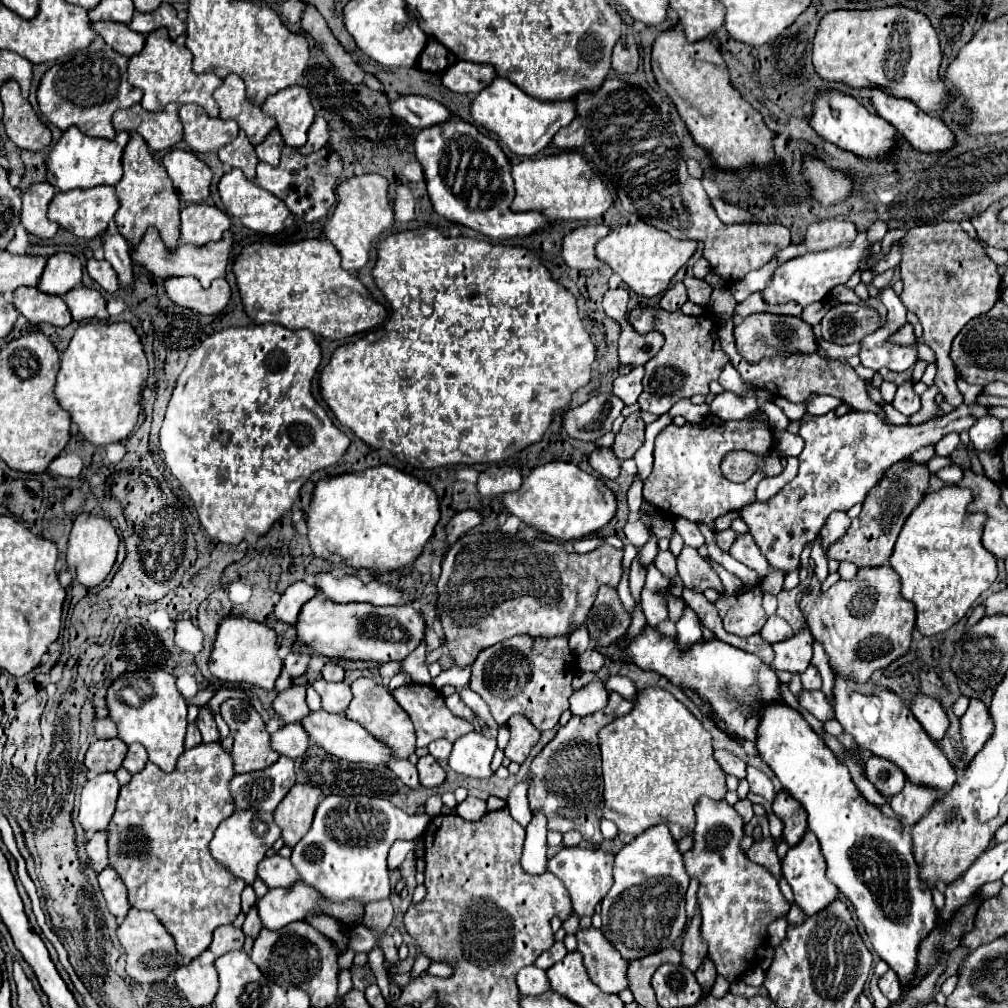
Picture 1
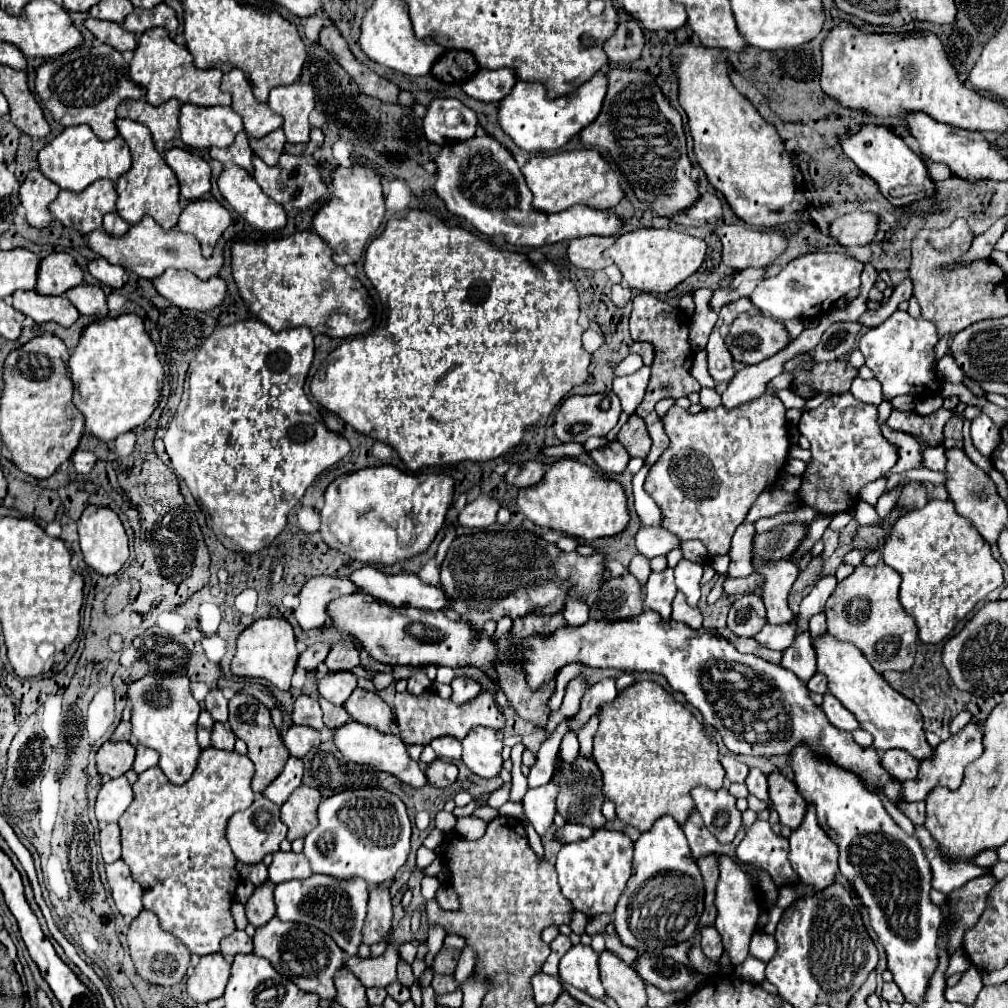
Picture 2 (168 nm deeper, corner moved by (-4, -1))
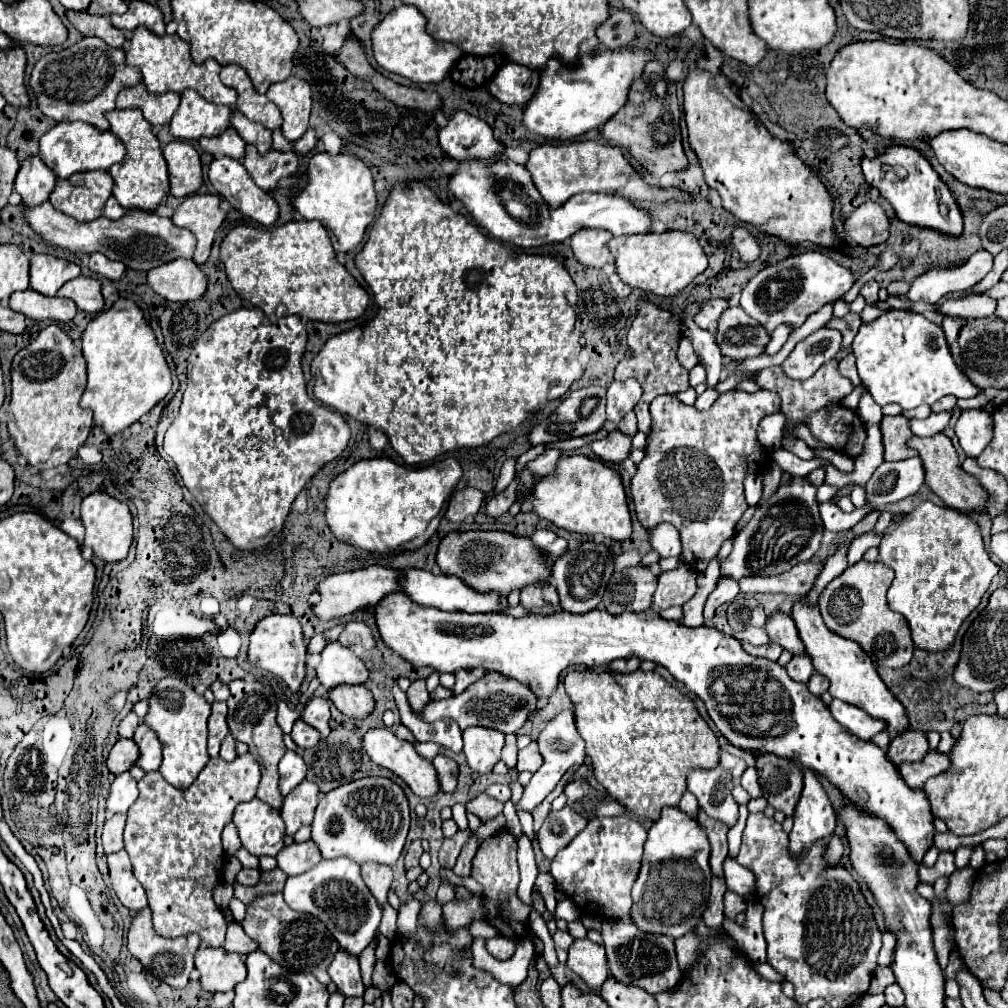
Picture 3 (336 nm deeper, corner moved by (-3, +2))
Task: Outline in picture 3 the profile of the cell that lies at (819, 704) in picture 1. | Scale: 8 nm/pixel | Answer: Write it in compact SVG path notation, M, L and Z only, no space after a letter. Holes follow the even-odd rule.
M832 700L832 704L828 708L838 724L842 724L848 732L852 732L854 736L858 736L862 740L870 740L874 734L884 730L882 720L872 720L872 716L864 714L864 710L852 706L852 704L846 704L842 700Z

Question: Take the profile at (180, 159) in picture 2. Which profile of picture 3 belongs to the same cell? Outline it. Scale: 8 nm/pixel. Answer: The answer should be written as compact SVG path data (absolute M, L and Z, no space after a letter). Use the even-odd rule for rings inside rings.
M174 140L164 148L164 158L168 162L170 194L184 198L196 194L204 182L202 162L194 146L182 140Z

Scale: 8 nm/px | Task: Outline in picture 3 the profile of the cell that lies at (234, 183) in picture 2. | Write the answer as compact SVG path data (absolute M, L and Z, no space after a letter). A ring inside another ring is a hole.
M226 156L216 158L210 164L208 178L212 186L218 190L218 194L224 196L244 216L264 226L272 226L276 222L278 204L268 192L254 184L242 162Z

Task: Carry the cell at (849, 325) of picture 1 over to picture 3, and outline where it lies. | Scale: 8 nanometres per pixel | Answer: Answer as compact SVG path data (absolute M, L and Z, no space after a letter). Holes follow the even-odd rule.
M820 328L796 344L796 348L784 360L782 370L794 380L810 378L824 362L832 360L840 352L840 346L842 334L838 330Z

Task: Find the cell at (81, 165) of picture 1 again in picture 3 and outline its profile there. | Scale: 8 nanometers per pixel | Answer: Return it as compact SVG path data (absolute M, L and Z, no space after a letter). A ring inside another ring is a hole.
M86 122L56 124L40 138L40 158L58 178L70 178L76 172L88 170L110 170L110 166L122 162L124 156L126 148L112 132L100 132Z

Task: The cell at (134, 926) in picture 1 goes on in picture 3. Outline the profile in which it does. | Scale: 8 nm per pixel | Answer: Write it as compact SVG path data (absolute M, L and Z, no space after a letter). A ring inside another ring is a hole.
M142 908L130 924L128 930L128 950L134 958L138 958L142 962L142 966L154 974L158 980L174 986L174 988L184 988L190 980L190 972L194 968L194 954L200 948L200 938L198 936L180 936L180 938L164 938L158 936L152 928L152 914L150 908Z

